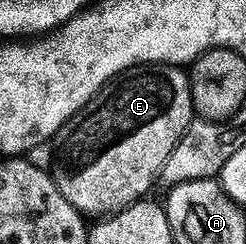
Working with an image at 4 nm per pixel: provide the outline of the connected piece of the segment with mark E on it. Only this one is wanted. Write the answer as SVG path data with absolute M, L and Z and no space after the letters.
M143 64L136 68L129 68L125 72L119 73L118 76L113 77L112 80L108 80L93 95L91 102L87 102L87 106L83 106L83 110L79 110L72 116L53 136L51 141L53 148L51 175L53 181L55 182L55 186L59 186L59 194L63 194L63 198L67 198L67 202L71 202L71 206L75 206L75 210L81 213L82 216L86 218L104 218L113 215L115 212L121 212L127 205L142 199L148 193L145 191L153 183L155 185L158 183L163 162L167 162L167 154L171 154L171 150L175 150L175 142L179 142L179 138L183 138L187 126L195 118L193 95L189 89L189 76L181 72L184 71L180 67L171 64Z

